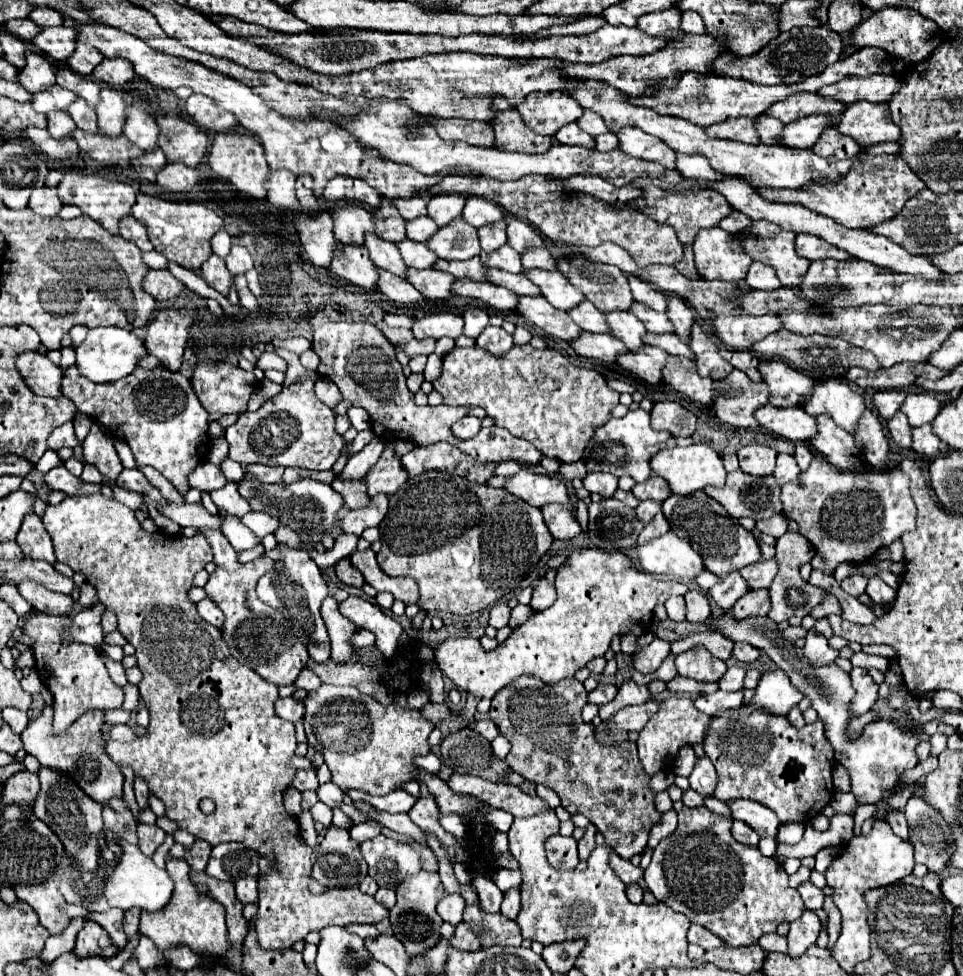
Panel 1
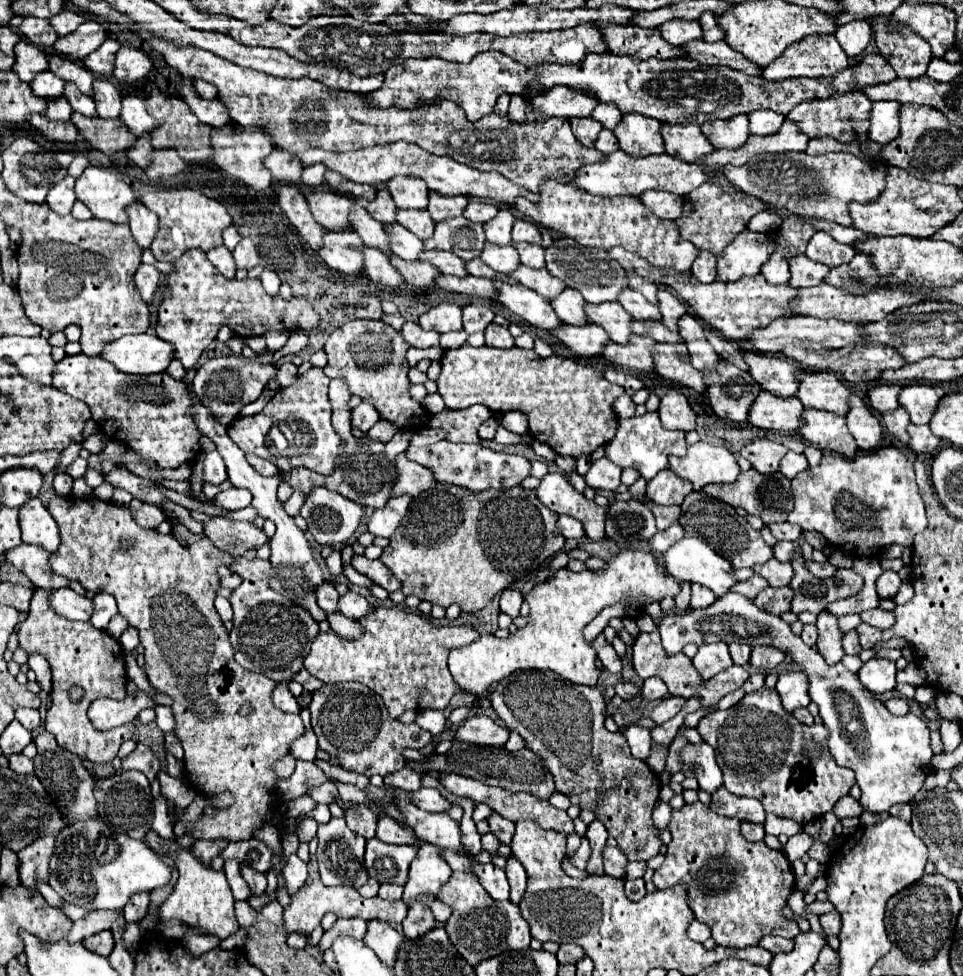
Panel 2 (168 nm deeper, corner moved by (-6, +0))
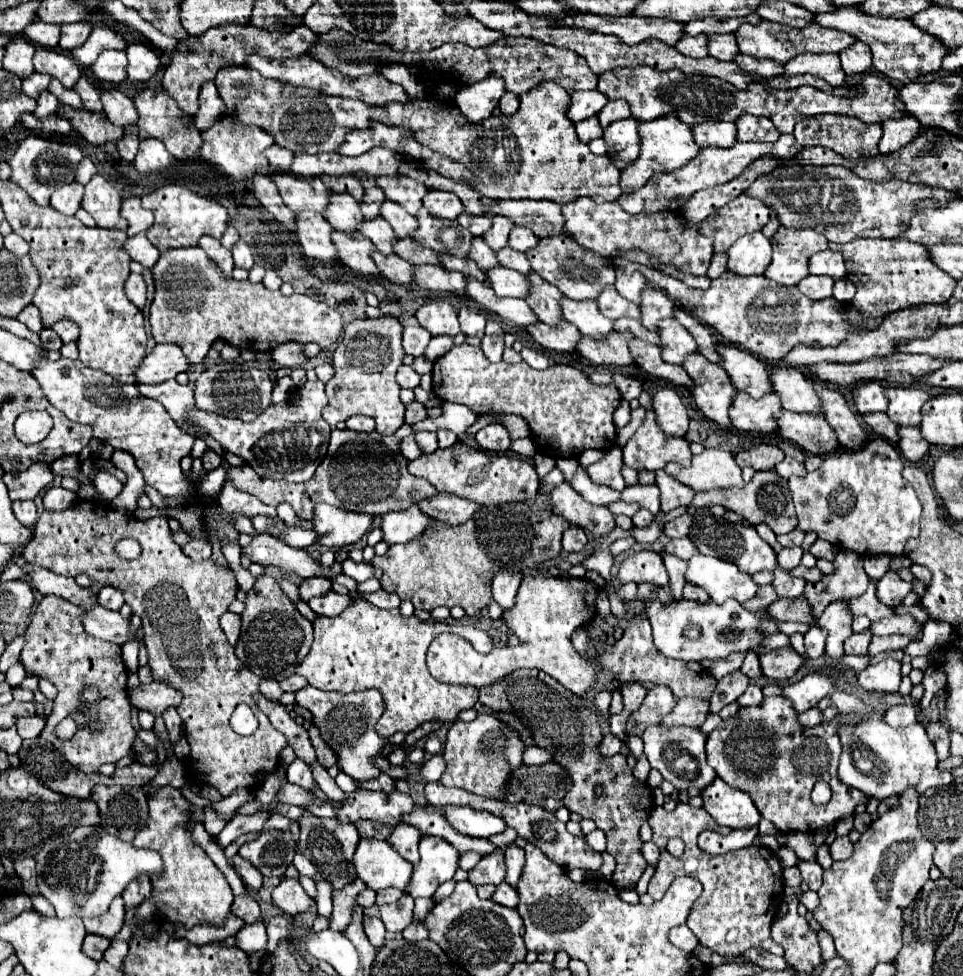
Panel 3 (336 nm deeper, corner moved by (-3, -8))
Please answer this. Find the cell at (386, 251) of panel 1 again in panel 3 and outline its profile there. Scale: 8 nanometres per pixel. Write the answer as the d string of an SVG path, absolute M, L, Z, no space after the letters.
M332 194L324 218L338 232L358 232L356 226L364 222L364 216L360 216L360 204L348 194Z

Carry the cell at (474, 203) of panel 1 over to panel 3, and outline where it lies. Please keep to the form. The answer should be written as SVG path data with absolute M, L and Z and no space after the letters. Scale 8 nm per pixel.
M464 212L464 214L460 214L458 216L458 220L456 220L460 226L464 226L464 228L468 228L470 232L472 232L472 236L482 236L488 228L490 228L490 224L492 224L492 216L474 216L474 214L468 214L468 212Z

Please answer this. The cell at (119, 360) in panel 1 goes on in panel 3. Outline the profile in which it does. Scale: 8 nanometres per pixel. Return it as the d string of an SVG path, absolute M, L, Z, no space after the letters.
M156 344L138 364L134 378L136 384L162 384L178 372L188 370L188 360L176 344Z

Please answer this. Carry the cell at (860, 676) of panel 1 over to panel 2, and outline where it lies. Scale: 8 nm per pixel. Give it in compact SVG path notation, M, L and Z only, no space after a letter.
M873 658L867 664L863 664L861 670L857 672L861 684L875 696L891 692L895 688L895 674L897 674L895 662L887 658Z

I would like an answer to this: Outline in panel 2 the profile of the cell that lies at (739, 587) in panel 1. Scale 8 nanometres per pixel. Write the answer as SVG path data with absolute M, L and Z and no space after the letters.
M753 574L753 578L735 584L735 588L731 588L731 590L733 590L733 592L739 592L739 594L743 594L743 596L747 596L747 598L753 600L753 598L755 598L763 588L767 588L767 586L769 586L769 582L767 582L763 576Z

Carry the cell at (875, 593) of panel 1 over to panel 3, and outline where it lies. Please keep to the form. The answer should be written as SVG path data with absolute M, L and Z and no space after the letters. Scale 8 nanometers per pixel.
M886 572L884 578L880 578L876 582L876 596L882 604L886 606L898 606L902 604L902 600L906 598L906 594L910 592L910 584L900 580L896 572Z

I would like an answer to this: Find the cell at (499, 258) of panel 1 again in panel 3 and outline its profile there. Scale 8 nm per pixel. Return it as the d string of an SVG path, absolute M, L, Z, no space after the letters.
M474 238L472 240L472 248L468 252L468 256L480 266L480 270L488 270L488 268L494 268L498 266L500 262L496 260L496 252L492 248L488 248L488 244L484 244L482 238Z

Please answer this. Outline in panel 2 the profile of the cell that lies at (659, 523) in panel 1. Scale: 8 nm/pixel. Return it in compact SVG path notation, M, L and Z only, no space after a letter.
M671 524L671 528L659 530L649 542L651 542L653 550L661 554L661 552L667 552L667 550L669 550L675 542L679 542L683 536L685 536L685 532L683 532L681 524Z

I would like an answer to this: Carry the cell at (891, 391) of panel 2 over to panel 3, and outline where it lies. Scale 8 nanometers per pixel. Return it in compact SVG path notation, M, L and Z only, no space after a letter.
M866 382L852 390L852 400L860 414L870 412L886 412L888 398L884 396L884 388L878 382Z

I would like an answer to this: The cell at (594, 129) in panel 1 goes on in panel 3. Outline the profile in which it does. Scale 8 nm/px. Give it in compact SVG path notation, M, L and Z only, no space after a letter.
M612 100L604 106L604 112L600 112L598 120L600 120L602 128L608 128L608 124L622 120L622 118L628 118L628 116L632 116L628 112L628 104L624 104L624 100Z

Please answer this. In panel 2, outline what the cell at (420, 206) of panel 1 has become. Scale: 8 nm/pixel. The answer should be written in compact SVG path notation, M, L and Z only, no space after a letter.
M395 176L387 182L387 188L397 204L397 208L427 208L427 194L429 188L419 178L407 178L407 176Z

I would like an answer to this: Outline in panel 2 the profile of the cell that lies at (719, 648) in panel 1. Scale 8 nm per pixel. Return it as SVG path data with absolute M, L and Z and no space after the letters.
M729 644L729 650L731 650L731 658L733 658L733 662L735 664L741 664L741 666L745 666L745 664L749 664L749 656L751 656L751 646L747 646L747 644Z

